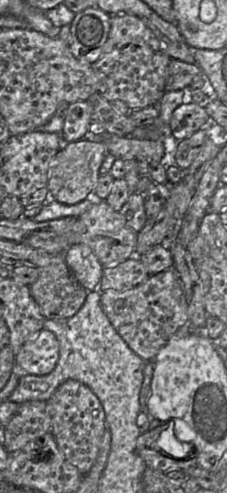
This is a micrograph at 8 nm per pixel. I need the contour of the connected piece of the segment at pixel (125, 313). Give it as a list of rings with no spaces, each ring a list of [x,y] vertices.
[[[174,268],[151,275],[130,289],[109,289],[102,292],[101,305],[119,335],[145,361],[154,361],[160,350],[179,330],[189,327],[186,294]]]

